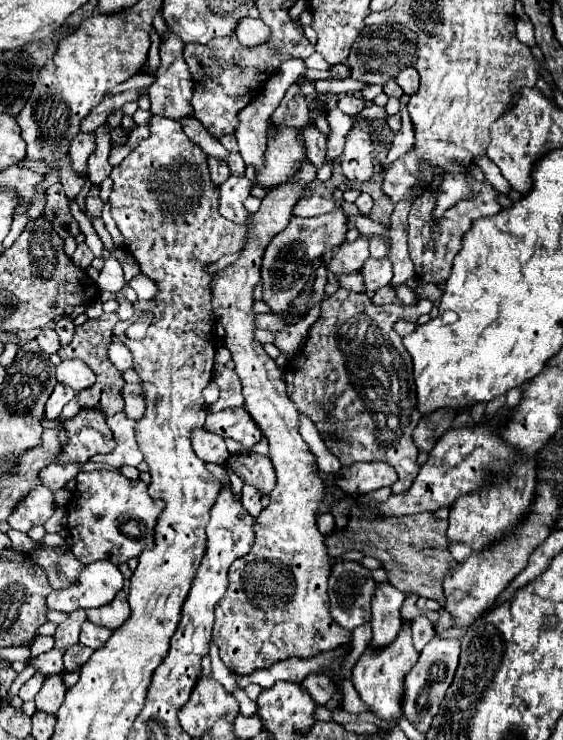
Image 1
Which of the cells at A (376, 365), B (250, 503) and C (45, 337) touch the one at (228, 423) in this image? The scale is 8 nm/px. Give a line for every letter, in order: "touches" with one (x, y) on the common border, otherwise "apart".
A: apart
B: apart
C: apart

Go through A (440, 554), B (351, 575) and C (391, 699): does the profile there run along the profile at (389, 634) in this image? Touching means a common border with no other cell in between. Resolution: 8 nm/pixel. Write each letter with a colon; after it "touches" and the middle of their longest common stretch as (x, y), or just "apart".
A: touches (397, 588)
B: touches (370, 603)
C: touches (390, 642)

